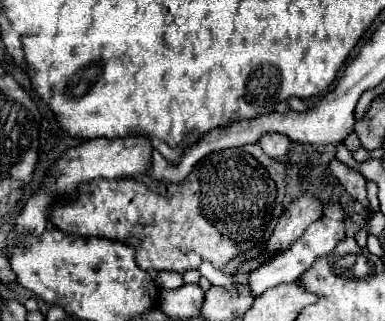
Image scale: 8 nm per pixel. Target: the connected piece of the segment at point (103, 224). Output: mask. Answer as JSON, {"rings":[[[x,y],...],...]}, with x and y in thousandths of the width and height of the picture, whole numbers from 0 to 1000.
{"rings":[[[597,461],[525,492],[473,573],[400,573],[374,542],[348,555],[239,561],[229,573],[213,573],[208,604],[192,629],[156,629],[135,654],[130,692],[182,729],[265,735],[348,766],[353,822],[379,847],[442,841],[478,854],[488,841],[514,841],[530,810],[577,841],[597,810],[670,766],[665,754],[691,748],[706,723],[706,704],[691,698],[712,692],[712,636],[717,579],[691,530],[681,530],[681,511],[629,461]]]}

